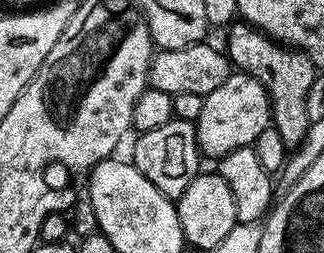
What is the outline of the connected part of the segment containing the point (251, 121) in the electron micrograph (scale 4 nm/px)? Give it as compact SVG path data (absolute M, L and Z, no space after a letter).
M234 71L223 86L211 90L211 94L204 97L203 110L199 110L199 118L195 122L197 145L202 157L220 158L231 154L231 150L250 147L259 134L271 126L267 90L245 72Z

